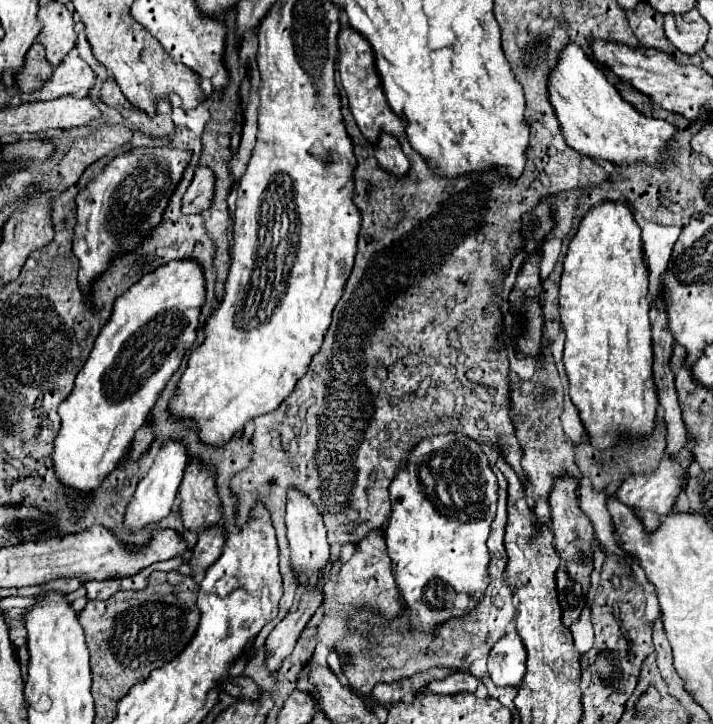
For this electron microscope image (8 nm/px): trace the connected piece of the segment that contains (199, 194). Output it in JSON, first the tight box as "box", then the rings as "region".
{"box":[183,167,215,215],"region":[[[199,167],[195,171],[195,177],[193,177],[189,189],[183,195],[183,213],[191,215],[191,213],[201,213],[203,209],[207,209],[211,205],[213,185],[215,185],[215,177],[213,177],[211,169]]]}

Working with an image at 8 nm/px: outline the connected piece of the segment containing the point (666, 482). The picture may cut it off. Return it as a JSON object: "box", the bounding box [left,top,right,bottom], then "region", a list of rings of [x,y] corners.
{"box":[615,449,693,533],"region":[[[683,449],[683,451],[679,453],[679,457],[675,457],[675,459],[663,457],[663,461],[659,463],[659,467],[657,467],[651,475],[631,475],[631,477],[625,479],[625,483],[617,489],[615,497],[637,513],[637,517],[643,521],[647,533],[655,531],[655,529],[661,525],[661,517],[667,515],[667,513],[673,509],[673,505],[675,505],[675,501],[677,501],[677,495],[679,495],[679,491],[681,491],[685,479],[689,477],[687,471],[689,471],[691,459],[693,459],[693,453],[691,453],[689,449]]]}

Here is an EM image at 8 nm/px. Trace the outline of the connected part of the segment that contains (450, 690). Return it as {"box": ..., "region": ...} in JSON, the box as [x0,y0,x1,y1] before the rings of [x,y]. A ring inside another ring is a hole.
{"box":[427,671,479,695],"region":[[[455,671],[455,673],[447,675],[441,681],[431,681],[427,685],[427,689],[431,693],[437,693],[437,695],[455,695],[455,693],[463,693],[463,691],[475,693],[477,685],[479,685],[479,679],[473,673],[469,673],[469,671]]]}

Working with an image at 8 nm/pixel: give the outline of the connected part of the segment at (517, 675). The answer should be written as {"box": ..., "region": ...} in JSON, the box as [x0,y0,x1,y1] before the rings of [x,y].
{"box":[487,631,525,687],"region":[[[515,631],[493,645],[487,669],[495,687],[517,687],[521,683],[525,675],[525,647]]]}

